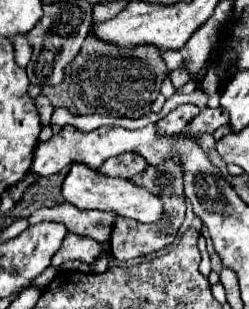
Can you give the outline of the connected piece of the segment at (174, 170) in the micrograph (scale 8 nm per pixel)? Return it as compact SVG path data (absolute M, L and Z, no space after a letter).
M167 155L163 161L159 161L157 165L147 165L147 169L143 171L143 175L135 175L129 179L133 185L139 185L147 191L151 191L153 195L159 195L163 201L163 217L155 223L115 223L111 229L111 251L113 257L119 261L125 259L135 259L141 255L149 255L155 253L167 245L171 245L177 237L177 231L183 223L185 217L185 193L183 193L183 169L179 165L179 161L173 155Z

